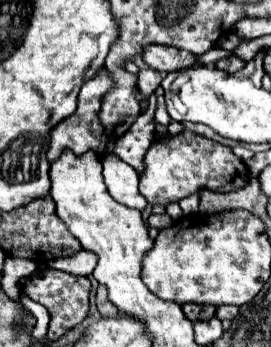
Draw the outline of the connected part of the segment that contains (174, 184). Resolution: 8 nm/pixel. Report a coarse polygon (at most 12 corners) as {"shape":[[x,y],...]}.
{"shape":[[190,132],[154,138],[140,194],[178,202],[246,184],[232,148]]}

